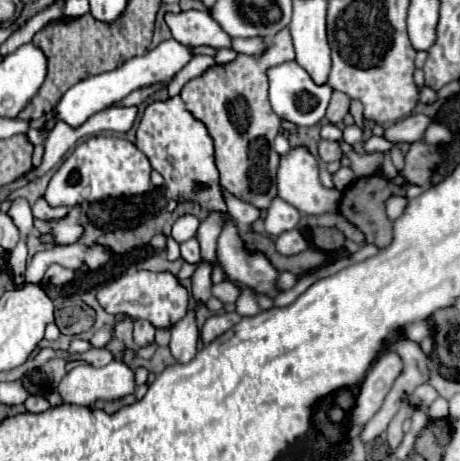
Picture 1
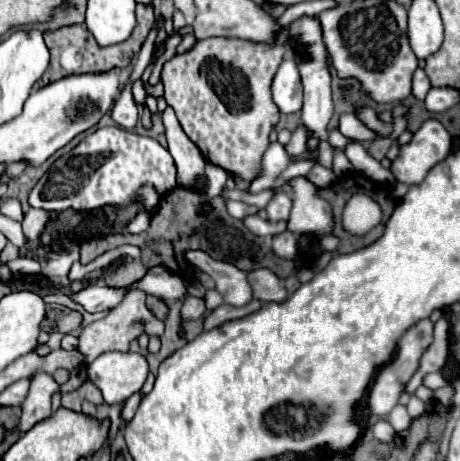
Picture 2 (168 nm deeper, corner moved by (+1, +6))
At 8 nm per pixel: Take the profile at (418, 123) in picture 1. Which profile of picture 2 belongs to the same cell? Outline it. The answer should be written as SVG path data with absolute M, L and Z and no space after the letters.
M343 113L339 119L339 131L351 141L373 141L373 139L377 139L377 133L369 133L369 129L365 129L365 125L361 125L361 121L357 121L357 115Z

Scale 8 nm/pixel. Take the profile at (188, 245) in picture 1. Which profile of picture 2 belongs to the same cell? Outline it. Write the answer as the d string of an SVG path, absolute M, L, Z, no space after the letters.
M201 249L185 251L185 259L191 265L197 265L215 281L216 290L225 297L225 303L235 307L245 307L251 303L253 293L247 283L247 273L229 262L214 260Z

